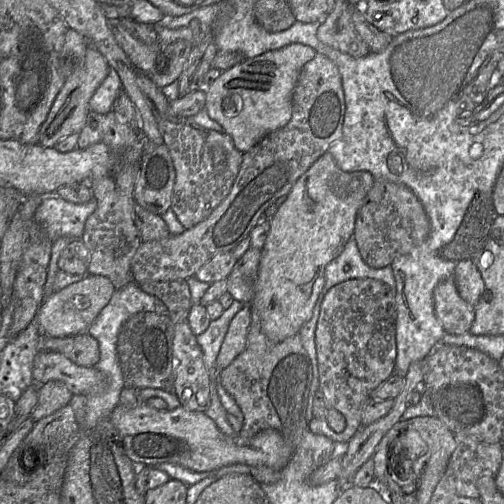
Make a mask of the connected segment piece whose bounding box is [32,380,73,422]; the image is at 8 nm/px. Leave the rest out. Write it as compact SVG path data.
M50 380L41 384L38 391L38 403L32 413L32 418L37 422L70 404L72 398L72 392L61 381Z

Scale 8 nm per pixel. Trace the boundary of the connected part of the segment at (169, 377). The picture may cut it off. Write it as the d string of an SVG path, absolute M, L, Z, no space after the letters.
M153 311L135 314L123 323L117 338L117 357L126 387L173 391L173 329L168 315Z

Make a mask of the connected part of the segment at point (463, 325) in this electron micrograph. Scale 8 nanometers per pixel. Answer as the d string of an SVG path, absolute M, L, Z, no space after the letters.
M453 276L443 278L433 293L434 310L446 334L469 332L475 308L459 295Z

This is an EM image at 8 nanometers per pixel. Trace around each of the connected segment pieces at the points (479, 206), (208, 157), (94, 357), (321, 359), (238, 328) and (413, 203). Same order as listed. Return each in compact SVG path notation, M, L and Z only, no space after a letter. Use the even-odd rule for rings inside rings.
M476 193L466 210L465 222L453 241L441 248L439 256L456 262L471 258L486 241L494 214L492 194Z
M137 73L137 83L157 121L163 143L167 146L176 173L171 206L185 229L204 220L229 194L242 160L230 135L203 128L187 118L169 114L170 100L150 76Z
M89 333L67 337L42 336L42 350L60 352L79 366L96 366L100 359L99 343Z
M349 279L333 286L324 296L315 332L319 387L328 408L340 412L345 419L341 432L334 431L325 419L312 418L309 430L321 434L335 444L346 444L362 427L362 408L370 392L395 373L396 364L396 292L376 279Z
M247 305L235 314L231 320L221 348L216 358L218 371L227 367L245 349L248 328L251 322L251 312Z
M374 181L357 213L352 237L364 262L382 268L400 256L411 254L427 239L429 232L429 218L411 189L394 182Z

